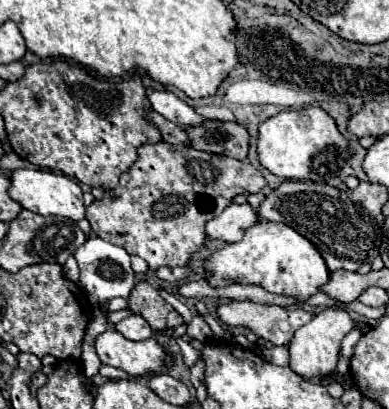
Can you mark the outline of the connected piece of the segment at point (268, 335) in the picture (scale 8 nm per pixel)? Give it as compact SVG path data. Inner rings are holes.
M230 300L226 304L218 304L216 306L216 312L218 312L218 318L222 324L226 326L244 326L248 330L252 330L256 336L272 342L274 346L288 346L294 332L308 324L316 314L310 312L310 310L304 310L304 308L294 308L294 310L286 310L282 306L276 306L276 304L258 304L254 300Z

